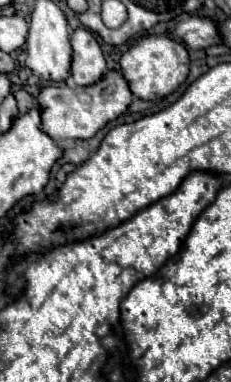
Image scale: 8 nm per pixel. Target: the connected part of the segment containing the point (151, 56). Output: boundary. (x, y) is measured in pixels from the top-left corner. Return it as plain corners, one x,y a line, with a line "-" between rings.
146,34
138,38
120,58
120,70
130,84
134,96
142,100
156,100
174,92
188,76
188,50
182,42
176,42
164,34

